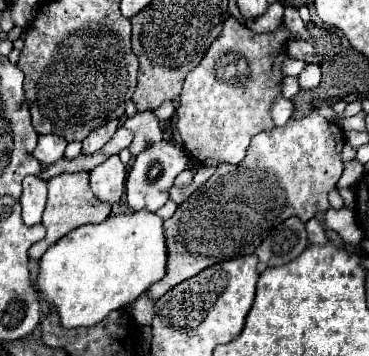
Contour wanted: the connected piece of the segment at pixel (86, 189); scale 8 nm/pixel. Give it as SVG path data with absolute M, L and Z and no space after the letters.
M74 172L74 174L60 174L48 180L48 204L42 216L42 224L46 226L46 236L42 242L36 242L30 248L30 256L34 260L40 260L42 254L56 244L60 238L64 238L68 232L84 226L84 224L100 224L110 216L110 206L102 204L90 190L88 172Z

